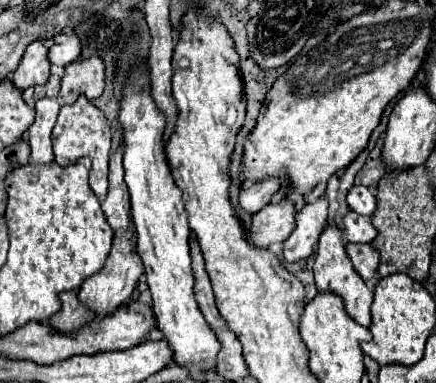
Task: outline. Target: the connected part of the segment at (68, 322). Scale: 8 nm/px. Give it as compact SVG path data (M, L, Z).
M63 291L61 295L61 311L55 313L51 319L49 319L49 325L55 327L57 331L61 333L67 333L67 331L77 331L79 327L83 327L85 323L89 323L95 313L79 301L77 297L77 291Z

